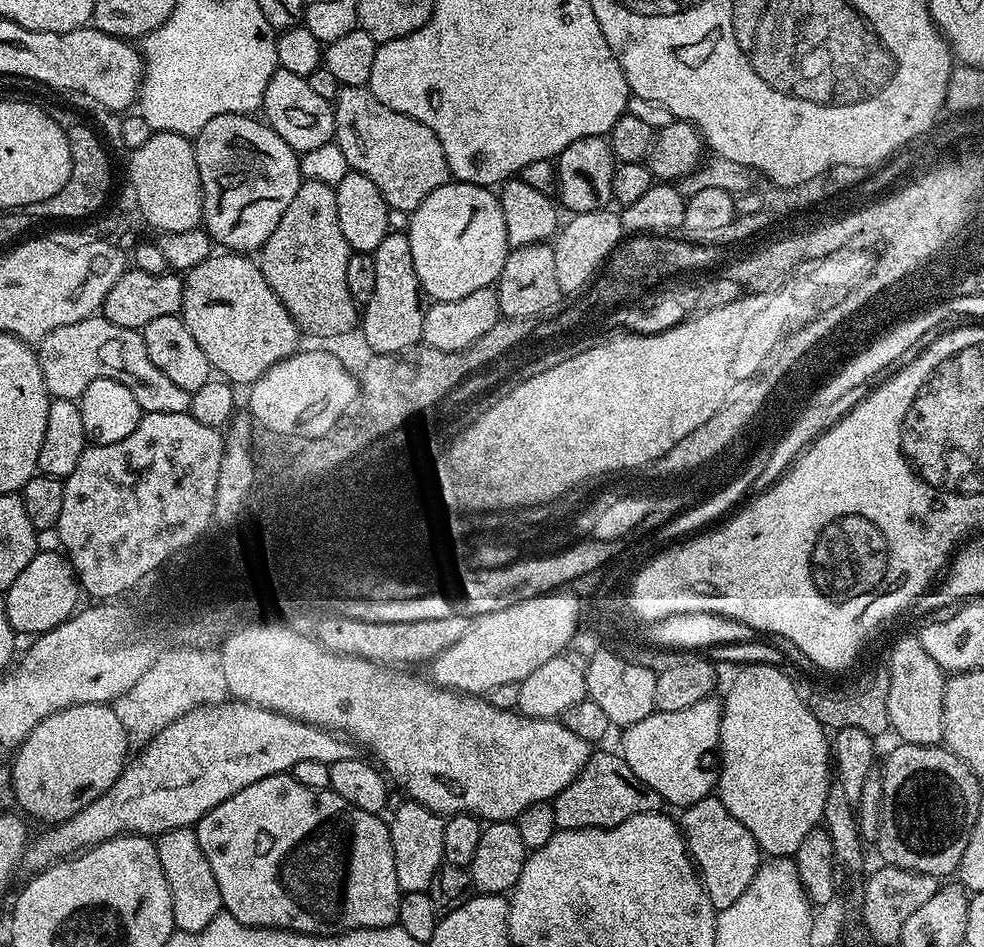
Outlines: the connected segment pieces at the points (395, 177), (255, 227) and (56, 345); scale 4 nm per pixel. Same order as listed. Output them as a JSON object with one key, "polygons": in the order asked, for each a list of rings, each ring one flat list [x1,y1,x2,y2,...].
{"polygons":[[[367,85,362,87,342,86,332,105,335,114,334,142,342,150,349,169,364,174,366,178,370,179,370,182,374,182,374,186,378,186,378,192,382,194,389,209,402,214,411,213,434,190,449,183,452,175,437,135,416,119,390,110,388,106,375,98]],[[218,114,218,118,210,118,210,122,206,122,206,126,202,126,202,130,194,138,198,174,202,178,202,190,204,191,204,219,202,227,211,237,213,245,219,246,229,253,252,254,263,248,266,238,270,238,270,234,274,234,274,226,278,226,278,218,282,218,282,214,286,214,286,206,290,206,294,194,298,194,298,186,302,183,300,156,298,153,290,145,287,145,267,122,259,120,259,124,255,120,256,118,252,114,247,116,243,116,242,114]],[[103,314,87,316,85,320,50,330,50,334,39,341,38,355,42,382,49,397,57,400,79,401,90,382,110,378,114,382,122,382,122,386,134,394,141,413,178,414,187,412,190,406,192,393,182,390,182,386,174,386,174,382,170,382,170,378,166,378,166,374,150,362,143,335,134,328,114,326,114,322,107,320]]]}

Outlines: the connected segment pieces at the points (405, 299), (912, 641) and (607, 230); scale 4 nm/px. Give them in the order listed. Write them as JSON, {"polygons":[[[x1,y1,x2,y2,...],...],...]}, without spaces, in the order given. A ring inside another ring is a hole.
{"polygons":[[[400,230,389,231,382,242,378,242,371,257,374,262,374,294,370,294,368,303,362,308,362,328,364,324,364,340,368,343,369,353,390,354,415,348,422,340,426,300,414,270,407,235]],[[919,635,904,636,892,648,886,670,890,674,888,723,906,744,939,745,944,739,944,669,926,654]],[[612,210,599,212,582,212,571,217,568,225,559,229,554,240,554,267,558,274,558,286,561,293,579,293,591,285,616,245,625,235,624,227,620,225,620,217]]]}

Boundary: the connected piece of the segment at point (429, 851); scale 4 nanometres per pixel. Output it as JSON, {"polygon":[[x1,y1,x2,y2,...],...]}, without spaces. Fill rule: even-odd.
{"polygon":[[405,799,398,810,391,813,388,829,390,842,394,846,394,874,398,874,398,886,401,893,427,892,434,874,444,863,442,850,442,830,445,817,430,810,417,800]]}

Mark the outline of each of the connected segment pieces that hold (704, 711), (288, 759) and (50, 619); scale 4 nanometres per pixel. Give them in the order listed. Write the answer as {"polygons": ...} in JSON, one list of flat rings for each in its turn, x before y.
{"polygons":[[[715,695,686,706,686,710,651,712,642,722,634,722,623,729,619,755,658,794,665,805,677,804,680,810,702,798,713,795,718,784,718,753,722,730,721,701]],[[227,699,223,703,192,709,182,714,140,750,140,757,136,761,133,759,125,767,114,786,110,786,110,790,78,810,78,814,74,814,69,820,53,823,49,832,42,833,37,840,35,837,29,843,22,861,23,867,29,868,29,873,35,874,51,866,53,862,71,858,93,848,95,844,112,840,121,834,155,838,166,830,192,828,207,812,226,802,226,798,238,794,238,790,254,786,254,782,262,782,262,778,270,778,280,772,291,773,298,762,322,762,330,765,343,760,355,760,358,756,356,741,343,734,238,699]],[[37,551,4,594,7,618,17,633,37,636,41,632,48,632,73,615,79,605,80,587,76,572,67,557,57,552]]]}

